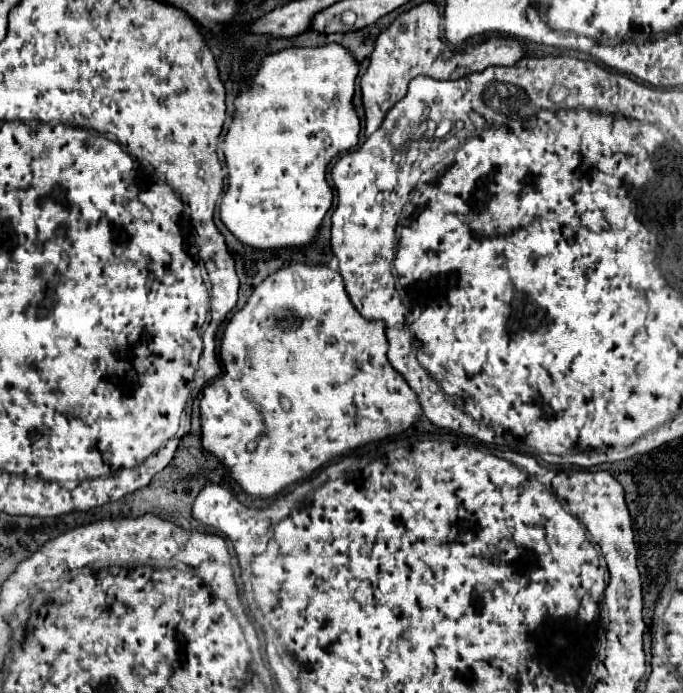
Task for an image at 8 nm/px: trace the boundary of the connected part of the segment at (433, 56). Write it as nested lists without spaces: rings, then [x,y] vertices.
[[[422,3],[402,13],[386,31],[376,39],[376,47],[370,59],[368,71],[362,75],[362,101],[366,111],[366,135],[374,133],[390,107],[398,103],[406,91],[408,83],[414,77],[432,77],[432,79],[460,79],[470,73],[480,73],[490,65],[512,65],[524,57],[524,47],[514,39],[490,37],[484,43],[476,43],[466,51],[456,51],[444,45],[440,39],[440,11],[436,3]]]

